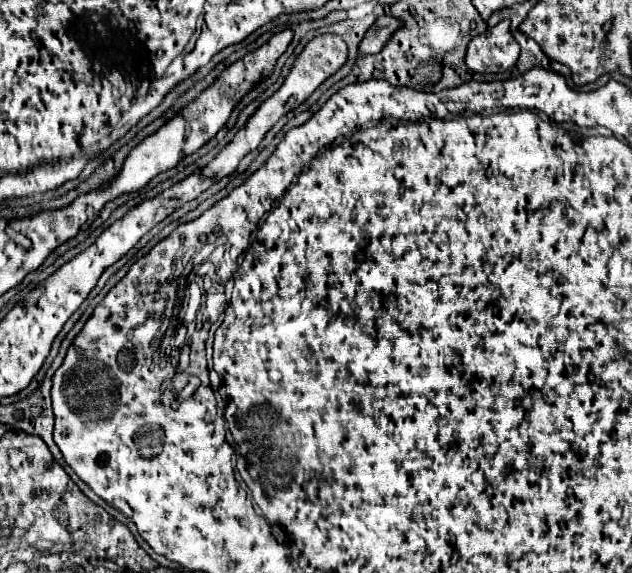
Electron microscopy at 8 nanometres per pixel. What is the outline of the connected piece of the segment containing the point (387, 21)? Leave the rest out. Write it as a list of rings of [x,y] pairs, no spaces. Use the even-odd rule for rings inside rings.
[[[381,17],[377,19],[375,27],[367,31],[363,39],[363,47],[359,47],[361,55],[375,55],[383,49],[383,45],[391,39],[391,35],[401,27],[401,21],[397,17]]]

